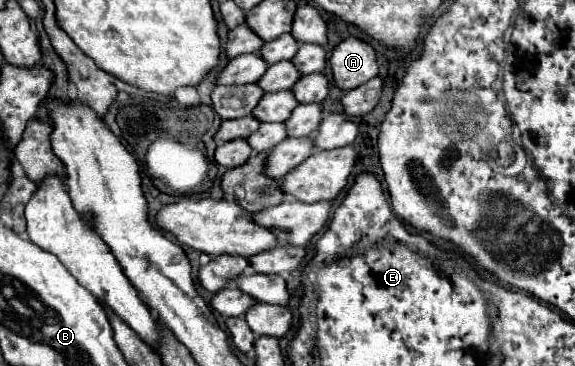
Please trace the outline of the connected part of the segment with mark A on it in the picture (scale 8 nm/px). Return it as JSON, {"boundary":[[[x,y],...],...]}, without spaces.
{"boundary":[[[346,38],[330,54],[330,68],[334,86],[352,90],[378,74],[374,48],[358,38]]]}

